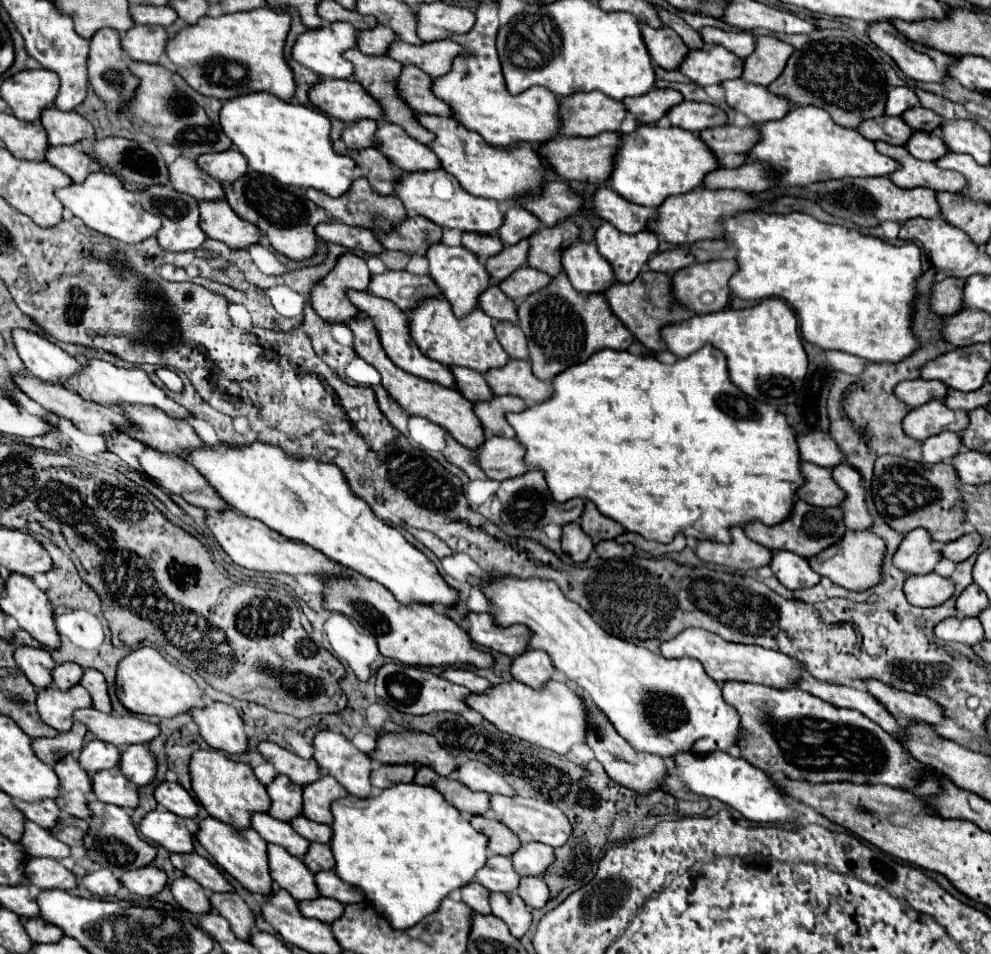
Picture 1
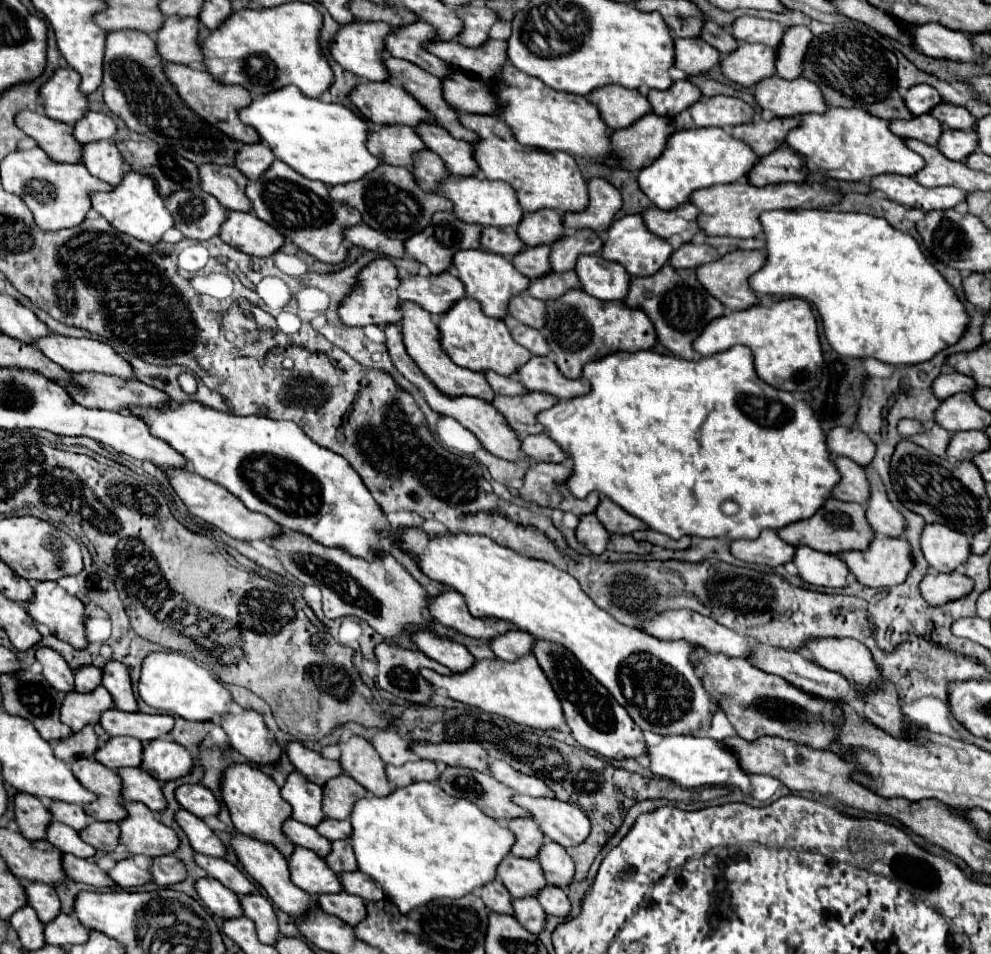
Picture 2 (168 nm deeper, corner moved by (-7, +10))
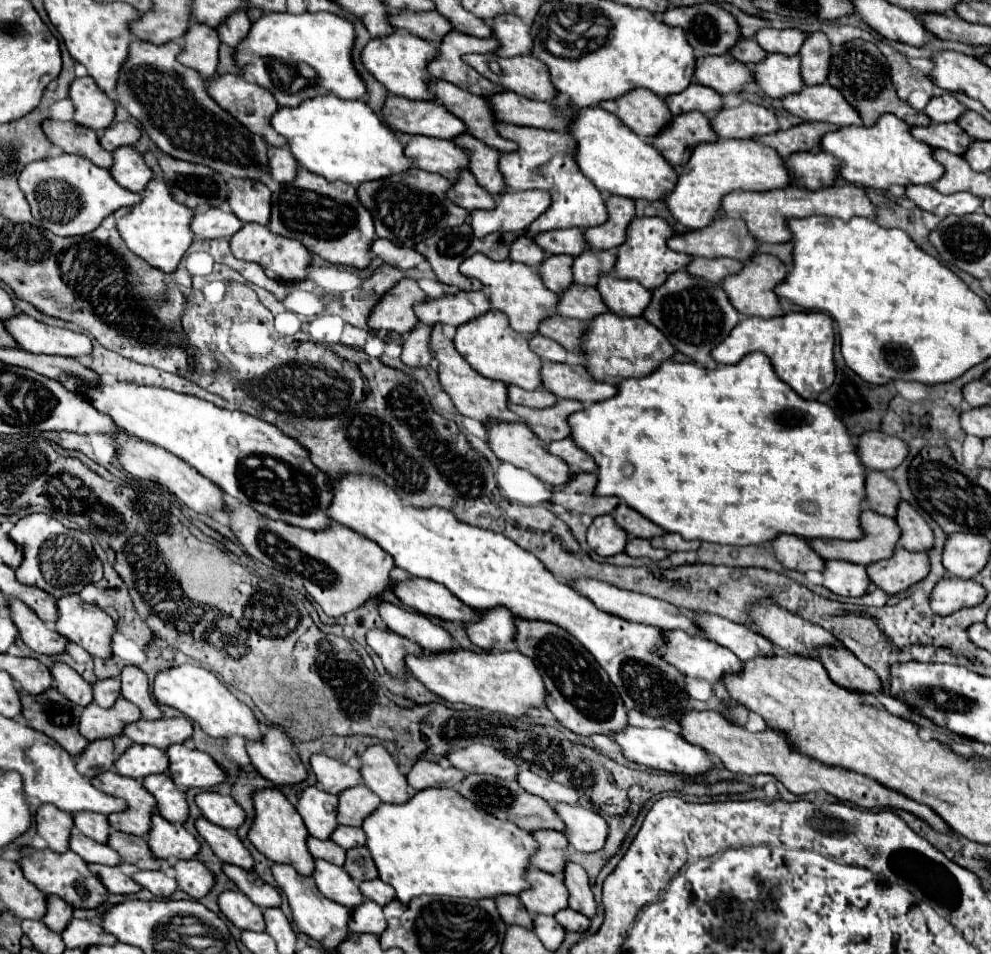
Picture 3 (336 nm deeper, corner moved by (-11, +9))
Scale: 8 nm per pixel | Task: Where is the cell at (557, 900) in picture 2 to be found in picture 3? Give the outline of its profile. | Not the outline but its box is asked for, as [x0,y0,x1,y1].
[555,907,589,931]

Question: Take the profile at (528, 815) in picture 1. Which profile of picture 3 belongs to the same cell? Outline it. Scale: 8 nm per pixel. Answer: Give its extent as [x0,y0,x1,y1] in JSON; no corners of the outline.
[555,803,607,851]

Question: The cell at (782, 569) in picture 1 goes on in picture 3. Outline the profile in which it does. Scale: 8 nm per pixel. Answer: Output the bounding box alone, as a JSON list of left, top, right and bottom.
[823,561,869,597]

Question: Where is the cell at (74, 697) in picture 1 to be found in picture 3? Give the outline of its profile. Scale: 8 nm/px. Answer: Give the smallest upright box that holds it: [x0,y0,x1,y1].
[79,697,141,739]

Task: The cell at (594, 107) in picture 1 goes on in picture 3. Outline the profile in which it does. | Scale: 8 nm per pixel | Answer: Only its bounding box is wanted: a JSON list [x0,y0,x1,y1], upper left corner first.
[599,87,671,139]

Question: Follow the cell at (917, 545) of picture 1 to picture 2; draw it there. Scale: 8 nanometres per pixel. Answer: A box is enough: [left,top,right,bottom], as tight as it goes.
[921,524,971,572]

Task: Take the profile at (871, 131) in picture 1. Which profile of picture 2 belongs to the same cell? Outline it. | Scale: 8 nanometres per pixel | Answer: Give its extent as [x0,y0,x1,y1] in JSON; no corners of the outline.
[891,114,943,146]

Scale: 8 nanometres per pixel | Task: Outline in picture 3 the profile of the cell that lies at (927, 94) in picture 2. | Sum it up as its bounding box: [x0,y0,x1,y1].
[923,93,965,123]

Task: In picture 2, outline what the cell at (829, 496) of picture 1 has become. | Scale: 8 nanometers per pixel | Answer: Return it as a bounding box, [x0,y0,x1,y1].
[833,458,871,506]

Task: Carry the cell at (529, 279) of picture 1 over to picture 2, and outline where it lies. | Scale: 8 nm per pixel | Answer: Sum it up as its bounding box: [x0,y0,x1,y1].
[527,270,581,300]

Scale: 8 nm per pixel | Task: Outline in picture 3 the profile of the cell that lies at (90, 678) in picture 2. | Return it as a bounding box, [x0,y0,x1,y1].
[93,679,119,707]

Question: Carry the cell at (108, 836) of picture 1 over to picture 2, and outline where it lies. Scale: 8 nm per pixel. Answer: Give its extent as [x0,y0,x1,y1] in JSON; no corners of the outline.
[119,802,179,858]

